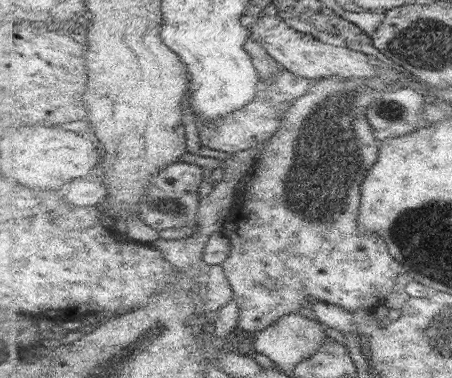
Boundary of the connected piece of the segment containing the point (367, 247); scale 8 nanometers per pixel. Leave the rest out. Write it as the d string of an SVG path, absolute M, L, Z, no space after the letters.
M324 78L318 84L312 86L302 98L292 103L292 106L282 119L281 135L276 135L267 149L261 152L259 159L250 166L249 172L244 179L240 181L236 211L230 215L222 232L232 239L233 244L231 255L224 263L224 268L234 287L234 298L237 299L237 302L242 307L241 328L257 335L257 333L266 330L284 315L289 315L293 312L301 313L301 309L303 309L301 307L314 307L316 301L329 302L343 306L348 310L362 308L371 310L382 303L386 303L393 294L393 289L396 289L397 285L399 285L399 279L401 279L401 274L405 271L405 267L403 267L402 263L399 263L396 257L393 257L393 254L389 251L389 245L385 243L385 239L380 236L378 231L373 232L372 235L362 233L360 223L363 182L380 158L380 149L379 145L377 145L378 138L376 137L374 125L368 116L369 110L375 102L376 98L373 88L367 85L359 85L353 79L337 81L337 79Z

